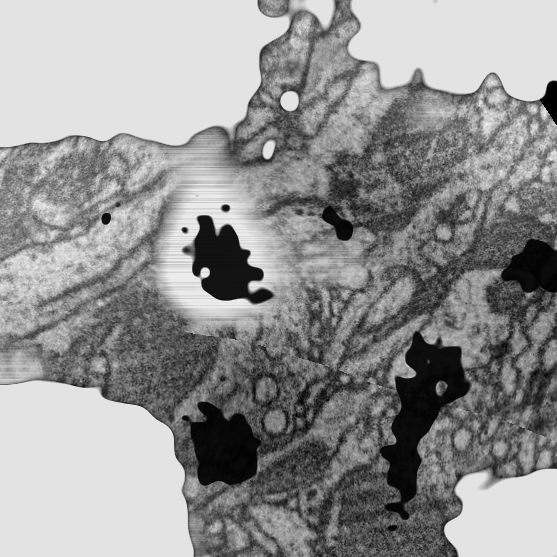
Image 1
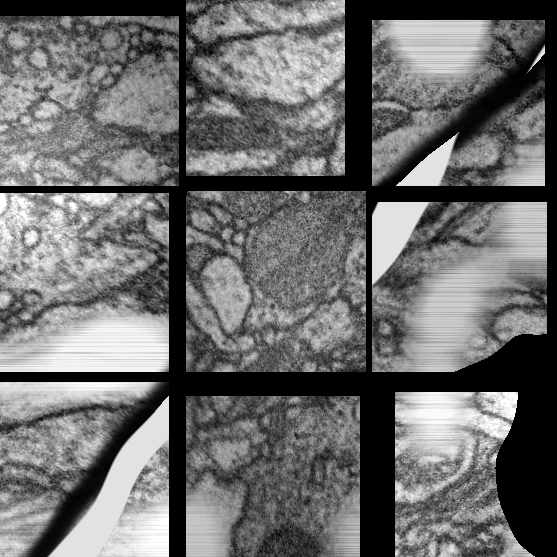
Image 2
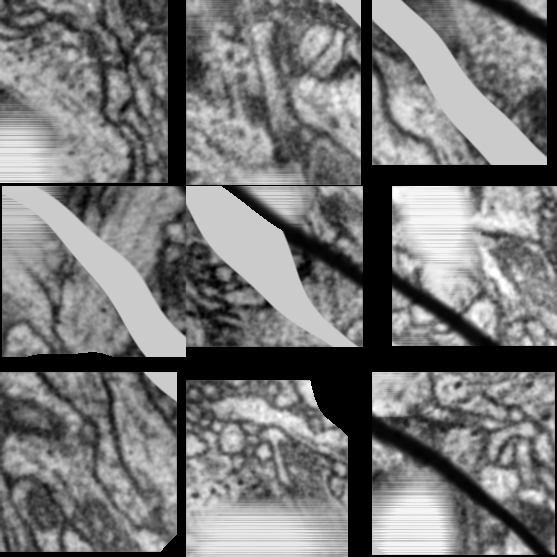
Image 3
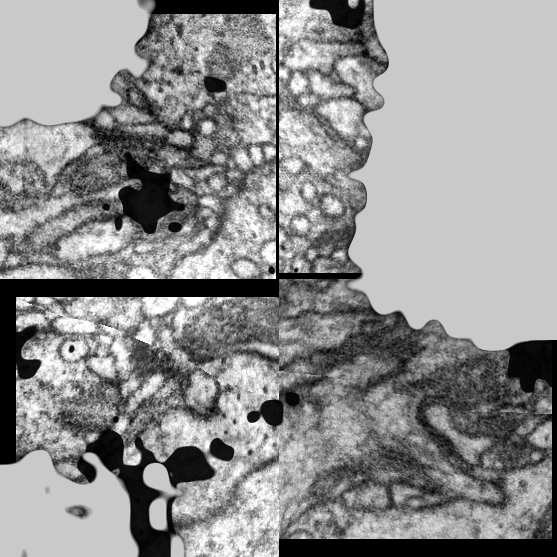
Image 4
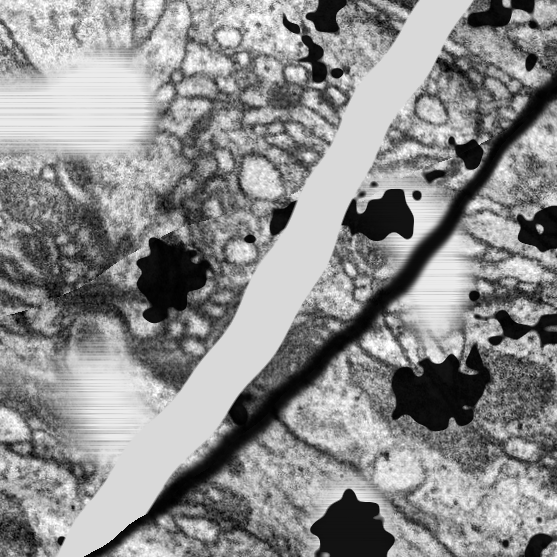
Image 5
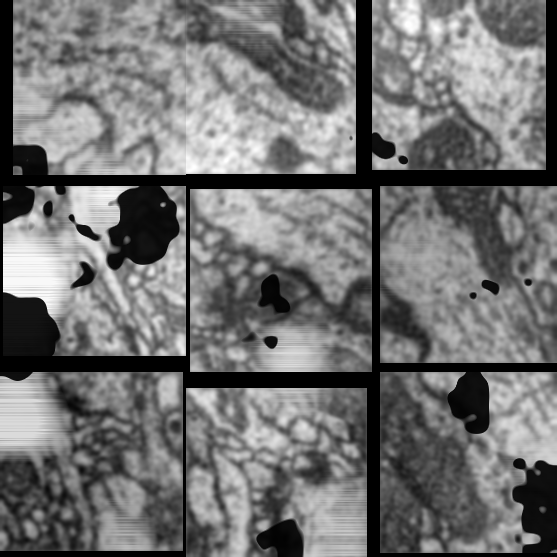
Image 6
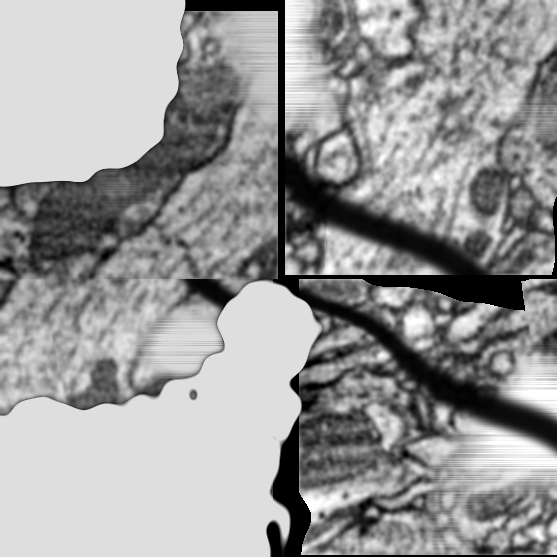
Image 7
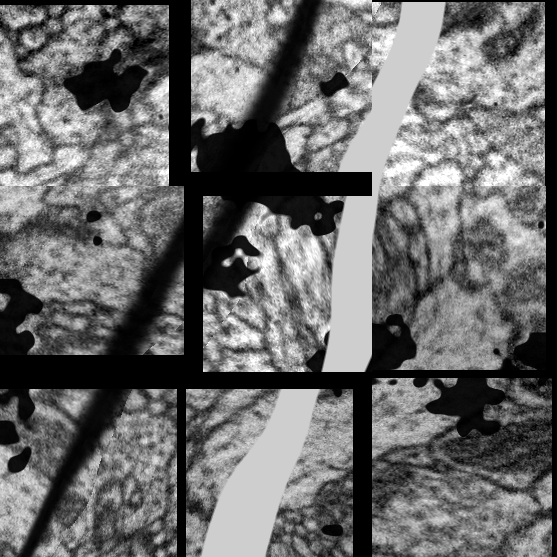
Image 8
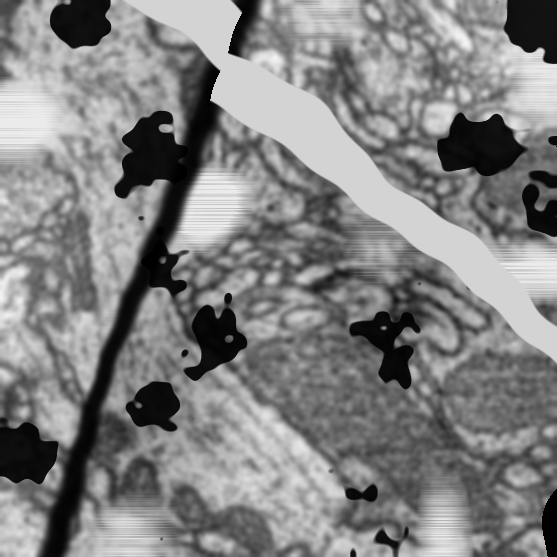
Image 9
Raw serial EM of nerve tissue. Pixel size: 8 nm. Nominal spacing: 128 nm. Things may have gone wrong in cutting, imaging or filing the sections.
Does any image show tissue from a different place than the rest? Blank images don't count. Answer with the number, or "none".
8

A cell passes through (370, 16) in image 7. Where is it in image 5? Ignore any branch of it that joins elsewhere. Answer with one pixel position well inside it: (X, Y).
(149, 66)

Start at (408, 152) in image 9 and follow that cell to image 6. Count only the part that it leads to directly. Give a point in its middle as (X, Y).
(200, 483)

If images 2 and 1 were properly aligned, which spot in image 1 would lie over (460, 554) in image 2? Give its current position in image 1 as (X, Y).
(448, 222)

